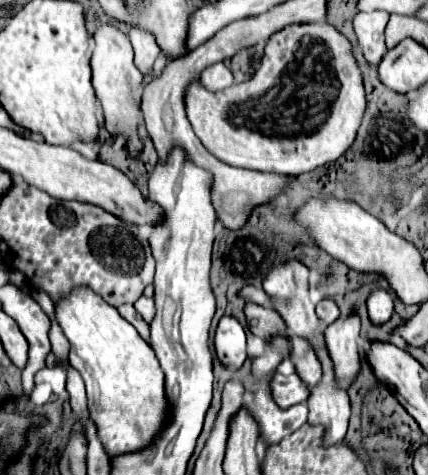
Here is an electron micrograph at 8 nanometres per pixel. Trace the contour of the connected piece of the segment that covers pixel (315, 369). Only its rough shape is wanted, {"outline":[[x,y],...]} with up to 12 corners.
{"outline":[[293,336],[289,358],[309,388],[321,382],[321,362],[307,340]]}

